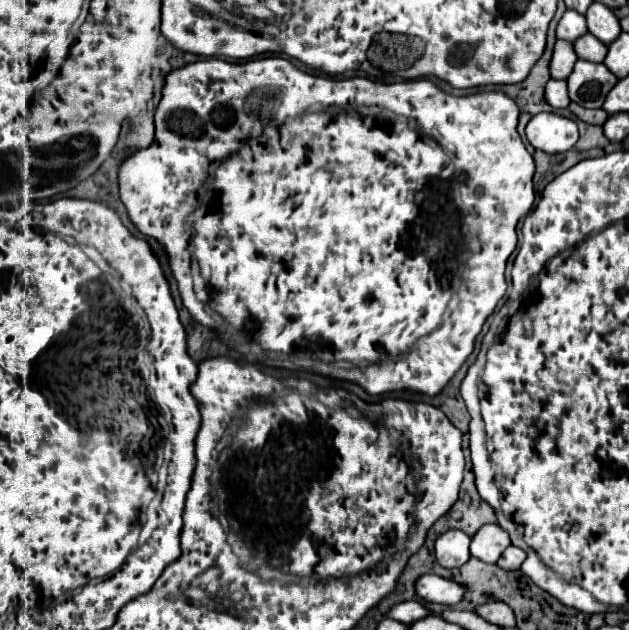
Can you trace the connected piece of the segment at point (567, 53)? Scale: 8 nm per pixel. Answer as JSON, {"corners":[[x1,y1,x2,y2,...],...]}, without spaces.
{"corners":[[558,39,556,47,554,47,554,55,550,61,550,75,554,79,566,79,568,73,572,73,572,65,576,63,576,53,572,43]]}

